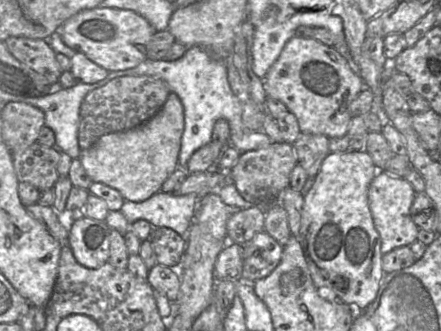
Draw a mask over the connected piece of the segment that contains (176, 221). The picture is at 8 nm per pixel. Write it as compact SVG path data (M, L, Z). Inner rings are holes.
M161 190L143 202L125 200L120 212L130 224L142 219L148 221L154 228L171 228L178 234L186 236L195 219L197 196L197 194L178 195L175 193L165 193Z

